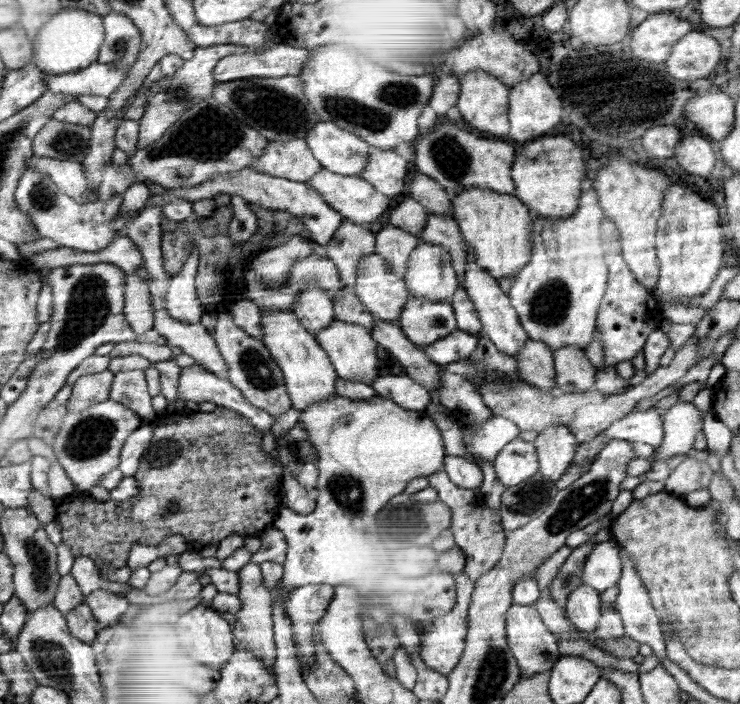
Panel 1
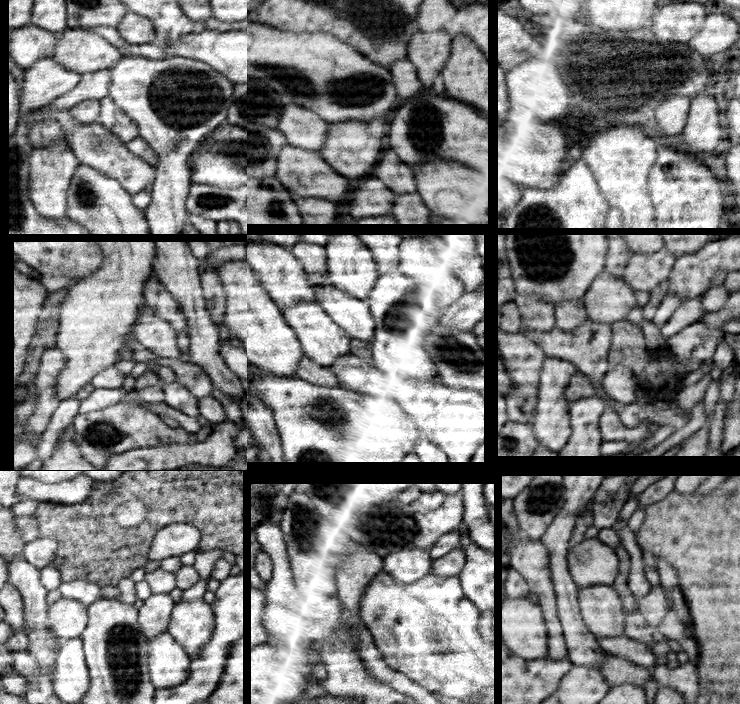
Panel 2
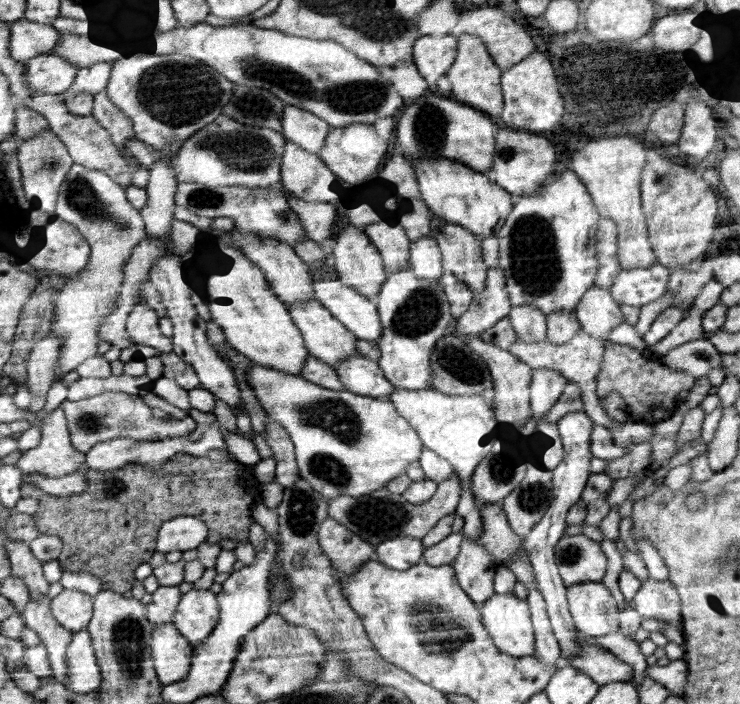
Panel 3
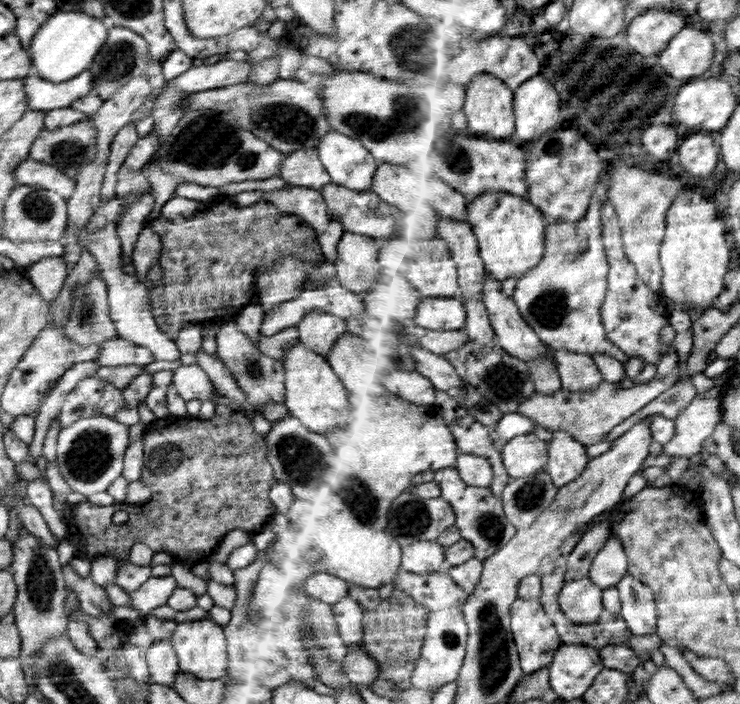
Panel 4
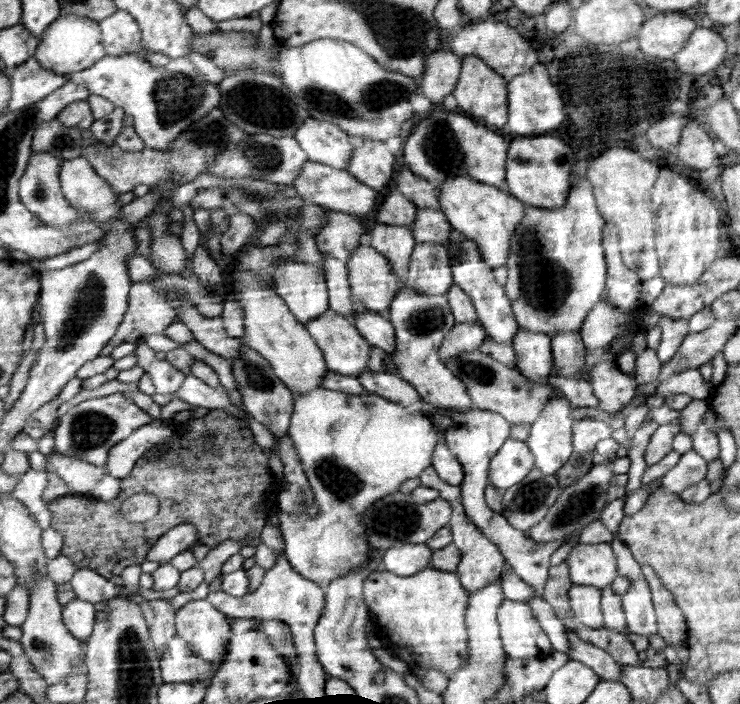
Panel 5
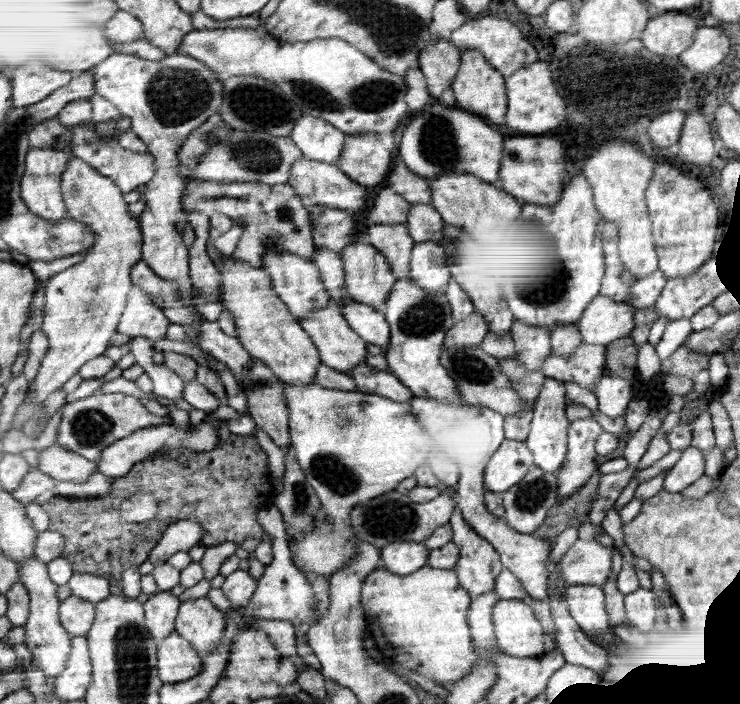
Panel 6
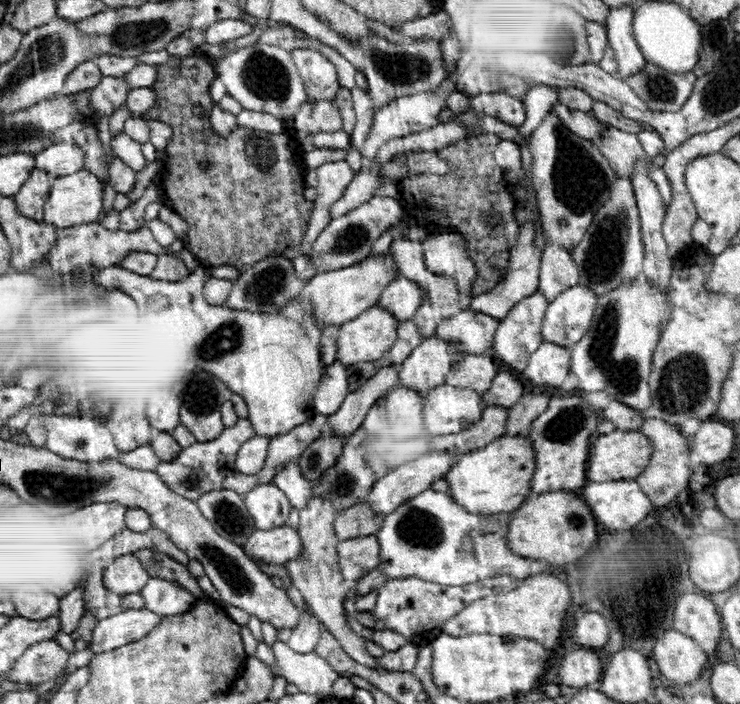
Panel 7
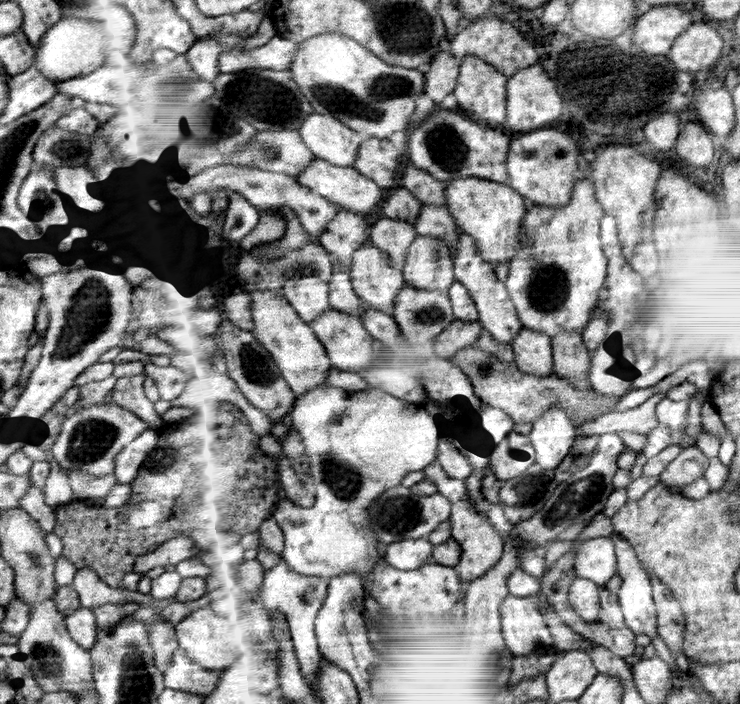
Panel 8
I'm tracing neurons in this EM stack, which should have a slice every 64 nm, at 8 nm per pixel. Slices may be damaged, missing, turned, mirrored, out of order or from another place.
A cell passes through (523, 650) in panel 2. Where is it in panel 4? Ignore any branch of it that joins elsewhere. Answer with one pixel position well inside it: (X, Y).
(537, 639)

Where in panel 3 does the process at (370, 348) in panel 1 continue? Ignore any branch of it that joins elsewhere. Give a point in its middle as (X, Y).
(326, 339)

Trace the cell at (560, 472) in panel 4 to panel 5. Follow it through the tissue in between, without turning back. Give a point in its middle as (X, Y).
(551, 438)

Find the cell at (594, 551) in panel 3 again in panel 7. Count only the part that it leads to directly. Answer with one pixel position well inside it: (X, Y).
(169, 600)

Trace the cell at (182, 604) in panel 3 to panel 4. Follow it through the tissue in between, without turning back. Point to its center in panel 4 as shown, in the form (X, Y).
(201, 648)

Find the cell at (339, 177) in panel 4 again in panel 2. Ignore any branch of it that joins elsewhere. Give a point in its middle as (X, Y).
(303, 127)

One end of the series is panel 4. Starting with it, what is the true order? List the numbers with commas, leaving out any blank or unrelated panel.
4, 7, 1, 8, 5, 6, 2, 3

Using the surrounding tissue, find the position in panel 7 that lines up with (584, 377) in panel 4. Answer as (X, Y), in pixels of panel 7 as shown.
(348, 565)

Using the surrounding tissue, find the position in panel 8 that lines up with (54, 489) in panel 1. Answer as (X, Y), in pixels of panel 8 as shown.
(55, 496)

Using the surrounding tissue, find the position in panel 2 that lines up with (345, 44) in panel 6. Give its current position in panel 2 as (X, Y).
(337, 37)

